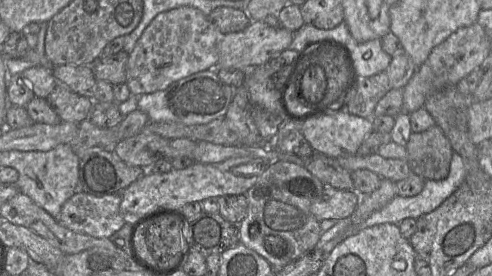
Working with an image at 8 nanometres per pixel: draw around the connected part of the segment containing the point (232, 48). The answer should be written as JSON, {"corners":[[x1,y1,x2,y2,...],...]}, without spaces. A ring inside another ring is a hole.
{"corners":[[251,21,244,30,222,36,216,68,248,71,266,66,273,57,290,47,293,33,282,26,275,28,263,21]]}

